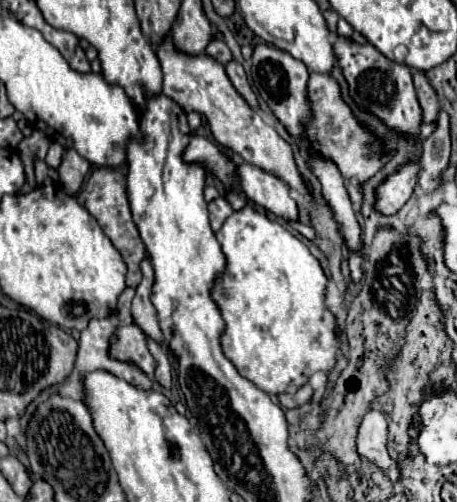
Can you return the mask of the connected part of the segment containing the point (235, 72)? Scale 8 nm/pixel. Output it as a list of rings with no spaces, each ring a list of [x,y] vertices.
[[[227,63],[225,65],[225,71],[227,71],[227,75],[229,75],[229,79],[231,79],[231,83],[233,83],[233,87],[243,95],[243,99],[253,107],[253,109],[257,109],[259,111],[259,101],[257,101],[257,95],[253,93],[253,89],[251,89],[251,85],[249,85],[249,81],[247,81],[247,75],[245,75],[245,69],[241,67],[241,65],[237,65],[237,63]]]

